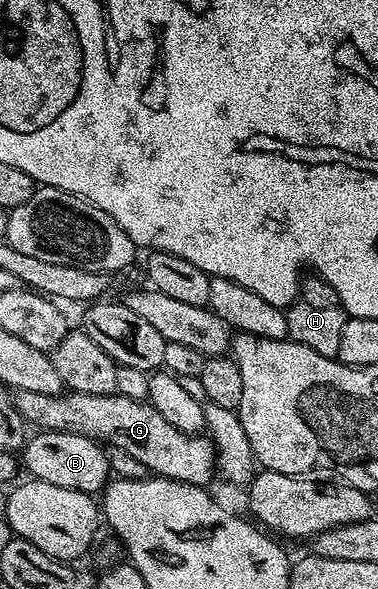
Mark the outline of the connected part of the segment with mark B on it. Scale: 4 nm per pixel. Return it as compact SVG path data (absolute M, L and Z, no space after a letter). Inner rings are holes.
M47 430L37 432L26 441L23 447L23 455L25 454L25 462L23 458L23 466L30 470L32 477L38 482L46 482L47 484L55 484L55 488L71 488L75 492L83 492L84 494L100 495L104 491L107 483L111 478L111 471L107 456L104 455L105 447L95 438L88 438L82 434L72 434L71 432L55 432Z

